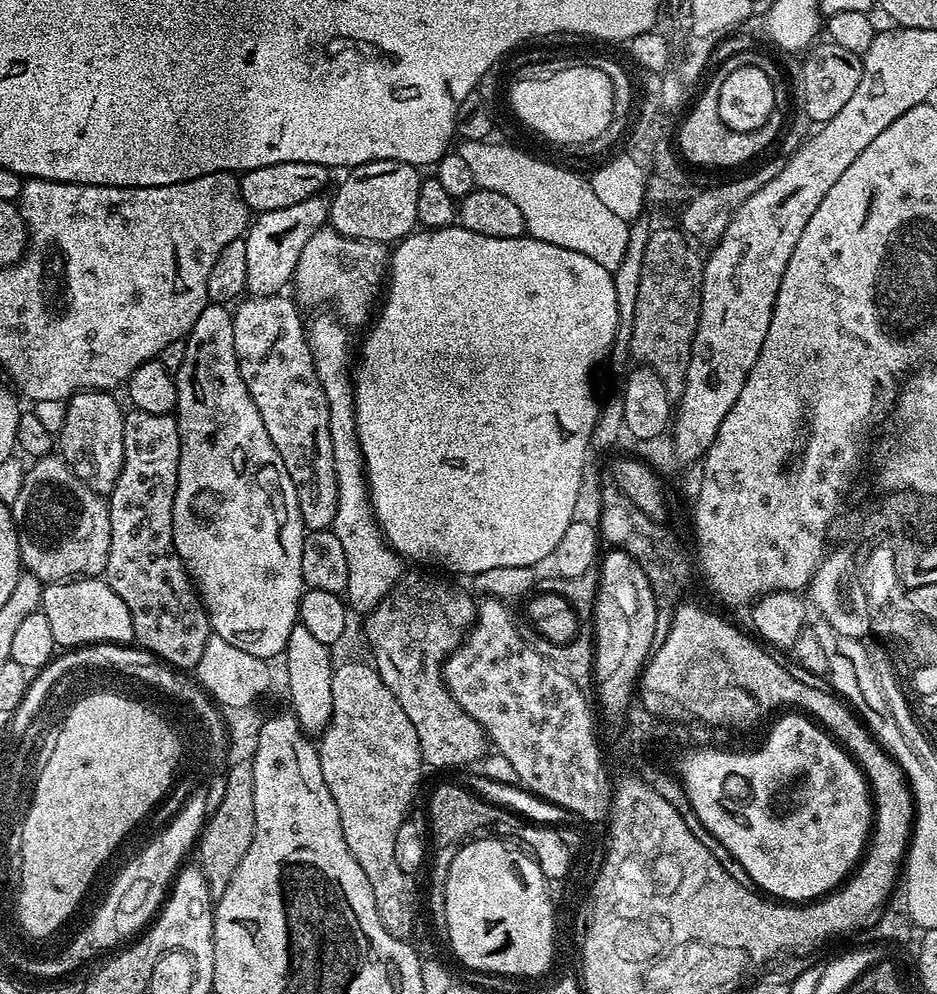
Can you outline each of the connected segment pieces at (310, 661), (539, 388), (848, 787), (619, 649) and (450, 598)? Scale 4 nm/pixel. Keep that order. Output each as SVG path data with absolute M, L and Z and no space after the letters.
M297 622L290 630L288 645L284 647L282 661L284 668L288 671L288 696L292 699L290 705L300 727L305 733L323 733L324 727L330 722L332 717L332 703L334 694L332 693L332 674L334 671L334 659L332 660L333 649L329 645L318 642L318 638L313 638L310 630Z
M449 226L449 227L446 227L446 228L433 228L433 229L431 229L431 230L414 230L414 231L412 231L412 232L411 232L411 234L409 234L409 236L405 236L405 237L404 237L404 239L403 239L403 240L401 240L401 241L399 241L399 243L397 243L397 244L396 244L396 245L395 245L395 247L393 247L393 248L392 248L392 249L391 249L391 252L390 252L390 271L389 271L389 273L388 273L388 275L387 275L387 277L386 277L386 295L385 295L385 296L384 296L384 297L383 297L383 300L382 300L382 303L381 303L381 304L380 304L380 305L379 305L379 308L378 308L378 311L377 311L377 312L376 312L376 313L375 313L375 316L374 316L374 323L373 323L373 324L372 324L372 325L371 325L371 327L369 327L369 328L368 328L368 329L367 329L367 332L368 332L368 331L369 331L369 332L368 332L368 337L366 337L366 338L365 338L365 340L364 340L364 345L362 345L362 346L361 346L361 348L360 348L360 369L358 369L358 370L357 370L357 369L355 369L355 372L354 372L354 383L355 383L355 385L356 385L356 425L357 425L357 426L358 426L358 442L359 442L359 443L360 443L360 453L362 453L362 454L363 454L363 456L364 456L364 475L365 475L365 477L366 477L366 483L367 483L367 485L368 485L368 498L369 498L369 500L371 500L371 502L372 502L372 513L374 513L374 514L375 514L375 515L376 515L376 522L377 522L377 524L379 524L379 526L380 526L380 531L381 531L381 532L383 532L383 534L384 534L384 538L385 538L385 540L387 540L387 541L388 541L388 544L389 544L389 546L390 546L390 547L392 547L392 549L394 549L394 550L395 550L395 552L399 552L399 553L400 553L400 555L401 555L401 557L404 557L404 558L407 558L407 559L408 559L408 556L409 556L409 558L410 558L410 559L412 559L412 560L429 560L429 562L430 562L430 563L432 563L432 564L441 564L441 566L442 566L442 567L444 567L444 568L449 568L449 570L450 570L450 571L452 571L452 572L469 572L469 574L475 574L475 573L478 573L478 572L485 572L485 571L486 571L486 570L494 570L494 569L495 569L495 568L497 568L497 567L498 567L498 566L530 566L530 565L531 565L531 564L533 564L533 563L534 563L534 562L538 562L538 558L546 558L546 557L547 557L547 556L551 556L551 555L552 555L552 552L553 552L553 550L554 550L554 549L556 549L556 547L557 547L557 546L558 546L558 542L559 542L559 541L560 541L560 539L561 539L561 538L562 538L562 533L564 533L564 531L565 531L565 530L566 530L566 526L570 526L570 522L571 522L571 521L572 521L572 520L573 520L573 518L574 518L574 517L575 517L575 516L576 516L576 515L577 515L577 512L576 512L576 503L578 503L578 502L579 502L579 500L580 500L580 483L582 483L582 482L583 482L583 480L584 480L584 459L586 459L586 458L587 458L587 456L590 456L590 445L591 445L591 443L592 443L592 431L593 431L593 430L594 430L594 422L595 422L595 421L596 421L596 415L598 415L598 414L599 414L599 413L600 413L600 404L599 404L599 403L598 403L598 399L597 399L597 400L596 400L596 392L595 392L595 390L594 390L594 389L592 389L592 375L594 375L594 374L595 374L595 372L596 372L596 363L598 363L598 362L599 362L599 360L600 360L600 363L601 363L601 361L603 361L603 360L604 360L604 359L605 359L605 357L607 357L607 354L608 354L608 352L609 352L609 348L610 348L610 346L611 346L611 344L612 344L612 343L613 343L613 342L614 342L614 336L615 336L615 327L616 327L616 326L618 326L618 307L617 307L617 295L616 295L616 293L614 293L614 292L613 292L613 289L612 289L612 280L600 280L600 272L592 272L592 263L594 263L594 266L598 266L598 262L594 262L594 258L586 258L586 254L578 254L578 250L566 250L566 249L565 249L565 248L563 248L563 247L562 247L562 246L554 246L554 245L553 245L553 244L551 244L551 243L550 243L550 242L542 242L542 241L541 241L541 240L539 240L539 239L538 239L538 238L534 238L534 237L533 237L533 236L530 236L530 235L527 235L527 234L523 234L523 235L520 235L520 236L518 236L518 237L512 237L512 238L496 238L496 237L487 237L487 236L486 236L486 234L478 234L478 233L475 233L475 232L473 232L473 231L472 231L472 230L468 230L468 229L464 229L464 228L461 228L461 227L459 227L459 226Z
M784 714L780 721L768 732L768 737L757 748L749 752L731 752L728 748L692 748L680 760L678 775L684 783L686 794L694 806L694 814L702 818L702 826L742 862L742 870L750 874L753 885L761 893L769 897L779 897L779 892L785 892L787 899L792 902L811 902L819 897L827 896L855 869L862 853L866 848L866 841L870 836L870 825L874 820L874 808L870 803L870 789L859 764L851 755L821 725L813 722L804 714Z
M608 550L604 555L598 566L596 597L593 601L593 677L594 690L598 692L603 714L610 720L616 720L621 719L630 708L634 687L651 655L650 643L654 638L657 608L649 578L636 560L618 550Z
M412 576L409 580L408 577L402 578L390 589L388 596L382 598L382 602L378 602L378 606L374 606L371 612L363 617L364 636L368 639L369 650L372 651L372 657L370 657L371 663L374 665L376 673L382 678L382 682L386 682L386 686L390 686L390 694L394 694L394 698L398 698L398 706L402 706L402 710L406 710L406 718L410 718L410 722L414 722L414 734L418 734L420 753L425 765L429 769L460 768L463 764L472 763L472 765L475 765L477 762L483 760L486 755L486 733L484 727L476 722L466 710L462 710L462 706L448 693L448 687L444 684L444 674L442 671L449 652L455 652L460 647L472 621L476 618L477 601L475 599L472 600L473 593L469 592L464 588L459 588L456 584L451 584L448 580L439 580L436 576Z

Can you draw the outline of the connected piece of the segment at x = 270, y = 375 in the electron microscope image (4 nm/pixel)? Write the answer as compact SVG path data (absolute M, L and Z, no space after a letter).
M284 294L249 295L235 305L232 312L234 354L240 363L242 382L246 382L246 390L250 390L254 406L258 406L258 414L262 414L262 426L266 426L266 434L270 434L270 442L274 442L274 450L278 450L286 466L286 474L290 474L290 482L294 482L304 527L322 532L331 529L334 514L338 510L338 478L334 474L334 446L330 446L330 410L312 365L305 319L300 318L301 309L297 301L292 298L287 300L286 297Z

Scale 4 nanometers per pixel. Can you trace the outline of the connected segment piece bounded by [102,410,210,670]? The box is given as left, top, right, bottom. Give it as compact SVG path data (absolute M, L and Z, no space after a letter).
M129 411L124 418L124 461L122 470L118 474L118 482L114 490L107 497L108 513L110 514L110 550L108 551L108 561L104 567L103 580L126 602L126 610L130 610L132 619L132 634L135 643L143 651L152 652L153 655L159 656L166 663L179 670L195 669L196 663L202 658L202 650L206 650L206 642L210 635L210 625L208 623L208 611L204 608L204 602L200 599L200 593L196 590L196 585L192 583L192 577L184 568L180 556L176 553L174 538L172 537L172 507L174 506L174 494L178 486L178 458L180 457L180 428L176 424L175 415L167 416L166 414L146 414L145 412Z

